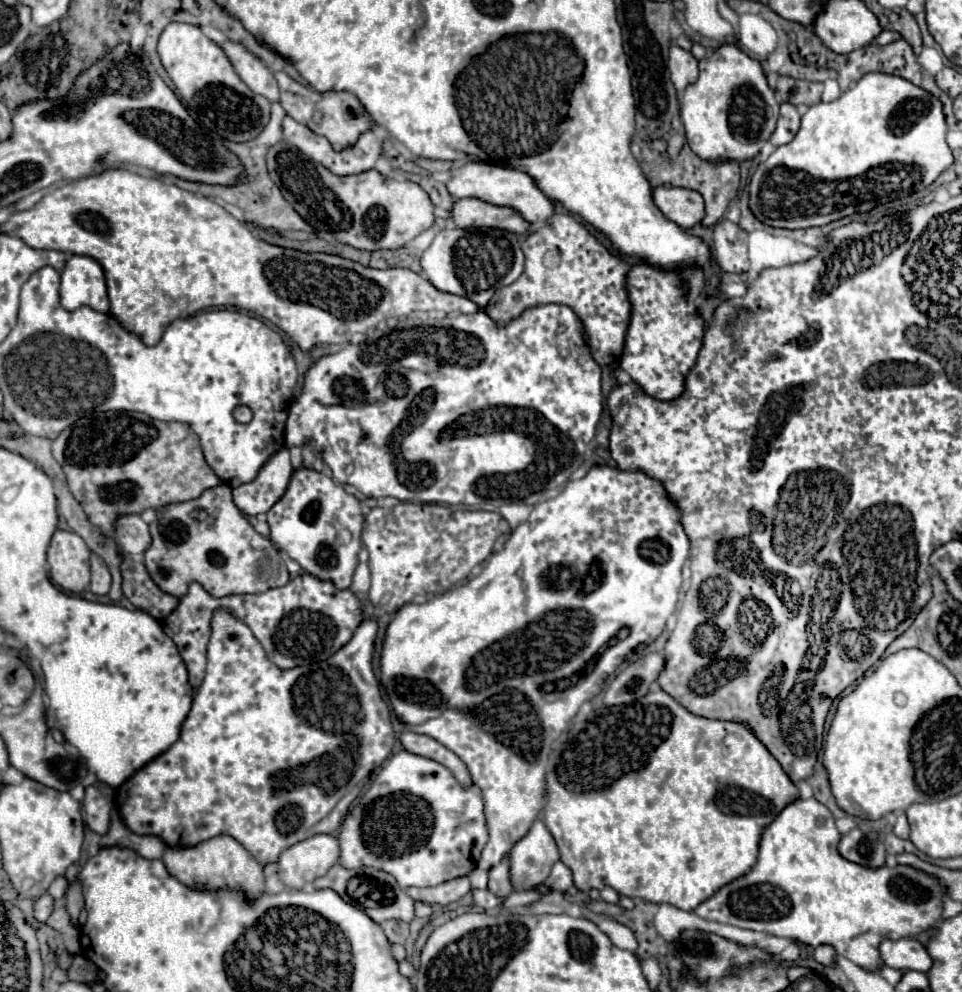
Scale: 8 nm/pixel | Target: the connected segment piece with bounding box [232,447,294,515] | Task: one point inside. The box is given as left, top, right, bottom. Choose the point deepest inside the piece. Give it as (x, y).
(257, 497)

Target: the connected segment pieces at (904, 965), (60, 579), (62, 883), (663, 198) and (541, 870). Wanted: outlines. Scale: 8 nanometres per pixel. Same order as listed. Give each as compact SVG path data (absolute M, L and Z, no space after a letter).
M904 937L898 941L892 941L892 939L882 941L880 959L884 965L900 971L914 969L914 971L926 973L932 967L932 959L926 953L926 947L912 937Z
M56 531L48 547L52 581L64 591L80 593L90 585L90 549L72 531Z
M64 877L56 879L56 881L50 885L48 893L52 895L52 899L54 899L54 901L60 901L60 899L64 899L64 893L66 893L66 879L64 879Z
M658 185L652 191L652 197L660 211L666 215L666 219L682 229L694 227L704 217L704 199L692 189Z
M538 819L528 835L510 851L510 881L514 887L526 881L546 881L550 867L560 859L554 837Z

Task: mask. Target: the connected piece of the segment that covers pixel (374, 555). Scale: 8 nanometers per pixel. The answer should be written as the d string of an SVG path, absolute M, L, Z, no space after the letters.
M418 503L374 507L362 529L362 541L370 553L372 585L368 597L372 605L394 613L406 603L426 603L472 581L480 575L494 541L504 531L508 531L508 523L506 519L502 523L502 515L494 511L460 511L446 505Z

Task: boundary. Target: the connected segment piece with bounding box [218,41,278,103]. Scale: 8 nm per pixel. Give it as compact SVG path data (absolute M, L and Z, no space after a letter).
M224 41L218 43L226 57L230 59L234 71L238 73L238 77L258 95L264 95L266 99L270 99L272 103L278 101L278 83L274 73L260 61L256 59L242 43L234 43L234 41Z

